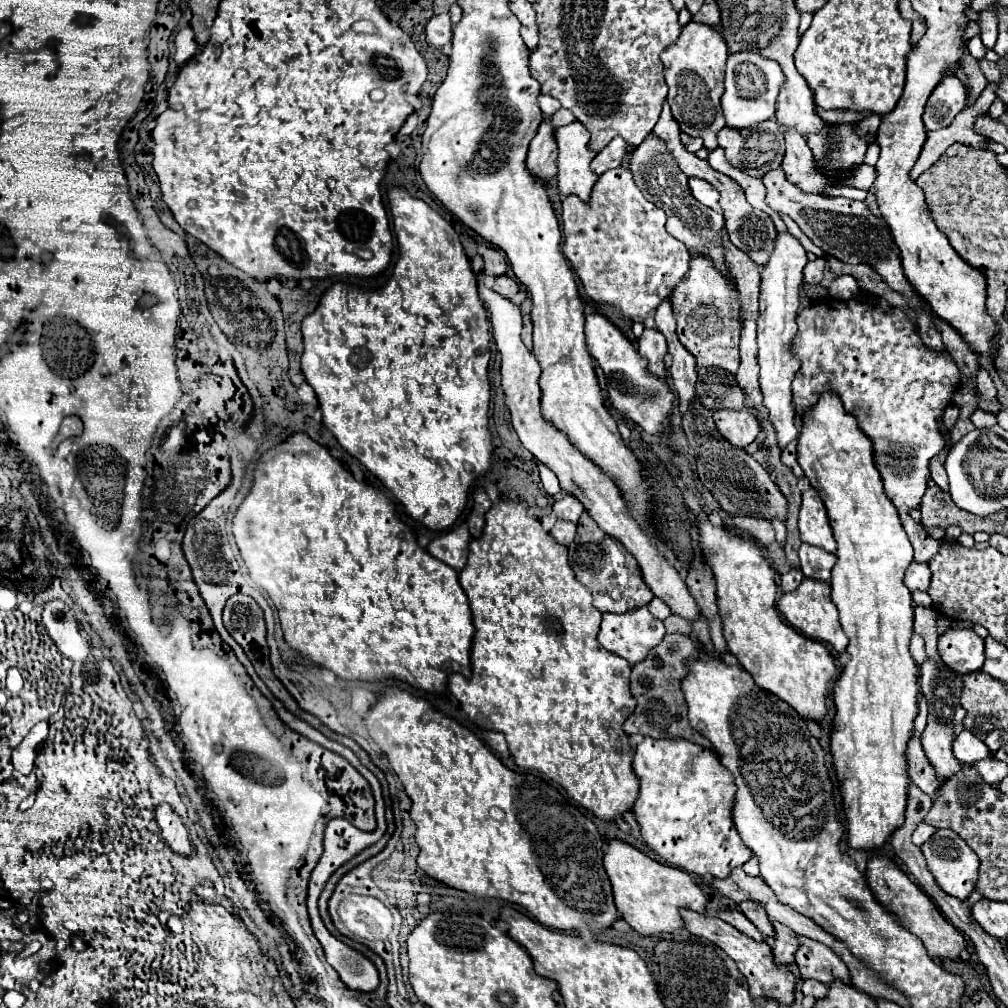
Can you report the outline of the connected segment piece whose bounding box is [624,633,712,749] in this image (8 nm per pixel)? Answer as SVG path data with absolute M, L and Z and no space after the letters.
M674 633L674 635L666 635L662 639L662 643L656 645L656 649L650 649L650 653L644 661L640 661L632 667L630 691L636 699L636 709L634 709L632 717L628 717L628 721L624 721L624 731L628 735L640 733L640 735L648 735L648 737L672 737L672 739L680 737L680 739L688 739L688 741L708 747L708 749L712 747L706 737L702 737L688 725L688 715L686 715L688 707L686 707L682 689L680 689L680 679L686 675L684 663L694 653L696 653L696 643L692 641L692 637Z

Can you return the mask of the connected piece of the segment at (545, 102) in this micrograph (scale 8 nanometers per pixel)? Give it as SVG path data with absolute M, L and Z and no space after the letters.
M540 93L536 101L538 101L538 105L540 105L540 109L542 109L542 113L544 113L544 115L552 115L554 111L558 111L558 109L560 109L560 103L558 103L558 101L554 101L552 97L544 95L544 93Z

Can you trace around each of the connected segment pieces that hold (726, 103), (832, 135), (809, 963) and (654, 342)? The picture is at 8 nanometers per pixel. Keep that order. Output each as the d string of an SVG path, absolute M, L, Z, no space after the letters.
M750 51L732 53L726 65L726 77L724 77L726 89L722 95L722 113L726 125L730 129L746 129L756 123L772 119L782 85L784 85L784 73L776 61L764 59L758 53L750 53Z
M870 115L858 121L856 129L852 129L852 125L834 125L834 129L824 135L810 135L808 147L822 169L828 173L844 173L864 161L868 147L864 135L876 133L878 125L880 115Z
M796 935L796 937L800 937L800 949L796 951L796 965L802 977L810 977L824 983L834 979L842 979L844 983L850 983L846 965L842 963L840 957L832 953L832 949L804 935Z
M644 329L642 337L638 339L638 353L648 361L648 373L654 373L662 381L666 381L666 351L666 339L658 329Z

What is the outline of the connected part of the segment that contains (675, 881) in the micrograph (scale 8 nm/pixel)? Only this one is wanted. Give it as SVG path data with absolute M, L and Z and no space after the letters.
M612 839L604 855L604 869L612 883L618 913L634 931L642 935L658 935L662 931L672 933L674 929L680 929L682 917L678 913L678 907L688 907L698 913L706 911L706 899L702 895L702 889L688 873L678 867L654 861L630 843Z

